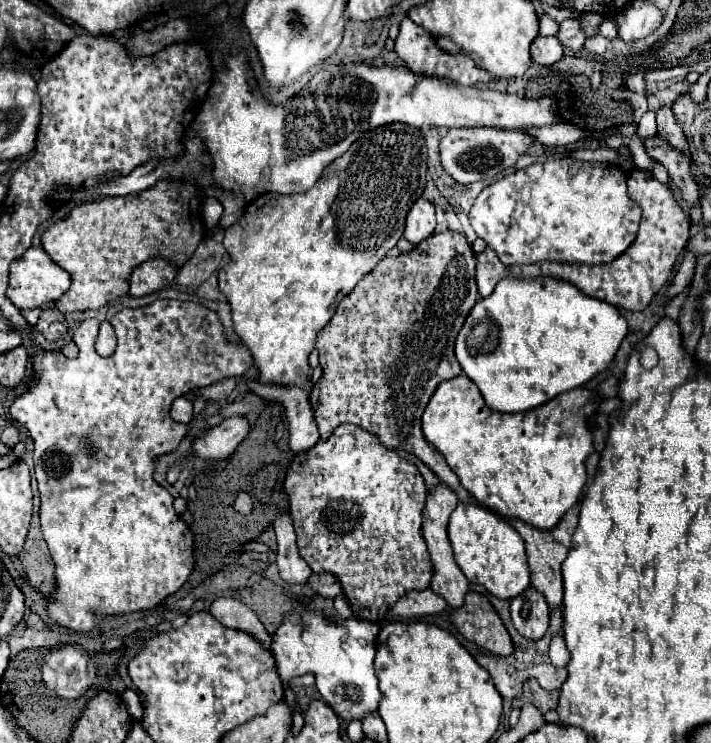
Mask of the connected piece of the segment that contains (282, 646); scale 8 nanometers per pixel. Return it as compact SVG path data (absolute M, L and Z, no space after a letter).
M294 613L274 633L272 653L276 657L276 671L284 685L304 673L316 675L316 687L322 699L344 721L360 721L378 711L380 689L374 675L374 655L378 645L378 623L356 617L346 619L344 627L332 625L322 613Z

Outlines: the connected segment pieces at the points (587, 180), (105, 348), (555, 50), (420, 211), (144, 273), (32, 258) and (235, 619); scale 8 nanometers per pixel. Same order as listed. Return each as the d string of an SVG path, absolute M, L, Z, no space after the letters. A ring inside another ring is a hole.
M566 157L534 163L482 189L470 223L508 267L540 261L596 265L614 261L630 247L640 215L640 207L626 193L626 173L620 167Z
M108 321L100 323L100 333L98 333L98 341L96 341L96 351L100 351L100 355L110 355L116 347L116 335L114 329Z
M536 37L530 47L530 55L532 61L538 65L554 65L564 53L556 37Z
M420 197L408 211L404 239L408 239L412 245L418 245L422 239L434 233L434 227L436 227L434 205L424 197Z
M150 259L138 265L130 277L130 295L132 297L146 297L158 289L170 285L176 277L176 267L164 259Z
M30 247L20 259L16 259L10 265L10 285L6 295L12 299L12 303L26 311L26 309L34 309L34 307L42 307L46 303L54 303L58 301L70 287L72 277L60 267L56 265L48 253L42 251L42 247Z
M218 597L210 605L210 613L222 625L226 625L226 627L240 629L240 631L248 631L248 633L254 633L254 635L258 635L258 633L264 631L264 625L256 617L256 613L252 609L248 609L244 603L240 603L238 599Z

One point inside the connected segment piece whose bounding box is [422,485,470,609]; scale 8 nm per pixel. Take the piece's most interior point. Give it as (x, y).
(449, 582)

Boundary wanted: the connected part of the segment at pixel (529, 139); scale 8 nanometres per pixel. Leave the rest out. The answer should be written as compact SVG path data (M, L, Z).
M486 127L450 129L440 141L440 159L444 169L460 185L468 185L474 181L496 177L504 169L510 169L520 155L526 155L530 151L534 143L536 139L522 131L502 131L502 129L486 129Z

